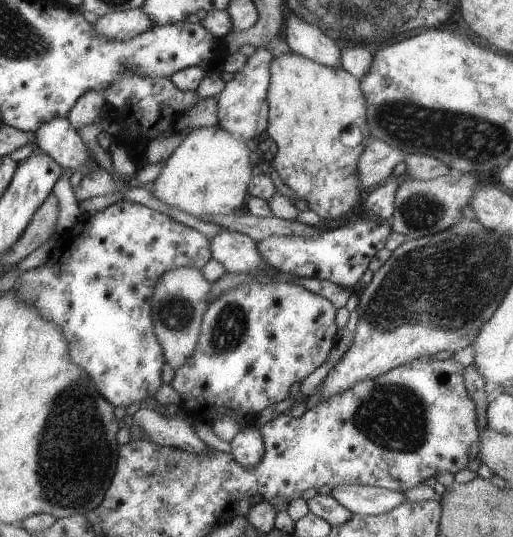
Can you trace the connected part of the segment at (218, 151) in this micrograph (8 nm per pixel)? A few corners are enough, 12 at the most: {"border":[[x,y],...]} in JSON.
{"border":[[192,129],[150,193],[204,217],[239,212],[252,166],[242,139]]}

